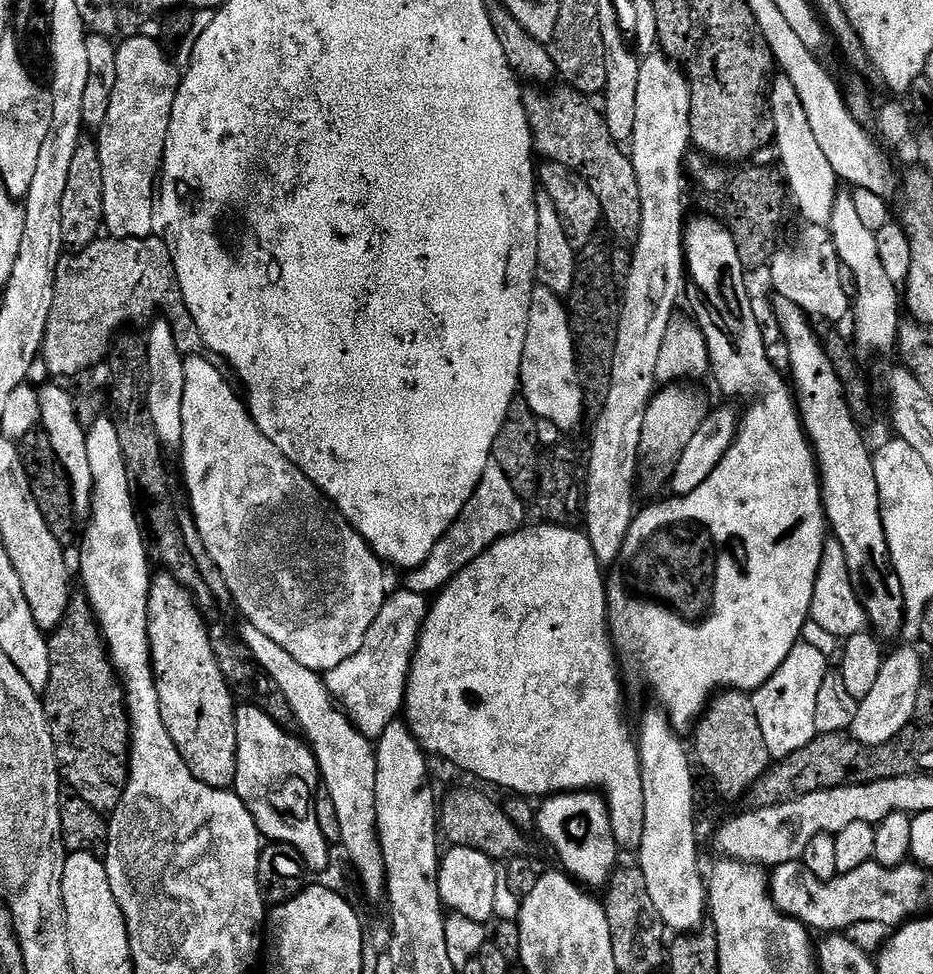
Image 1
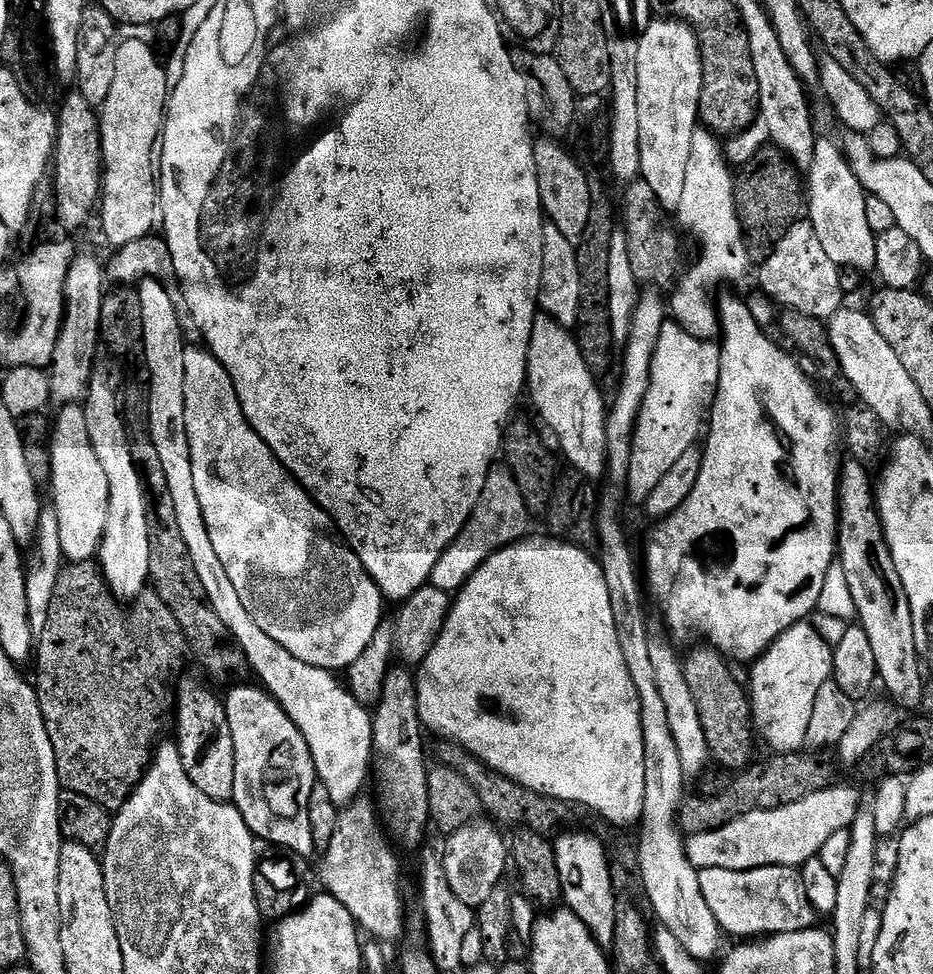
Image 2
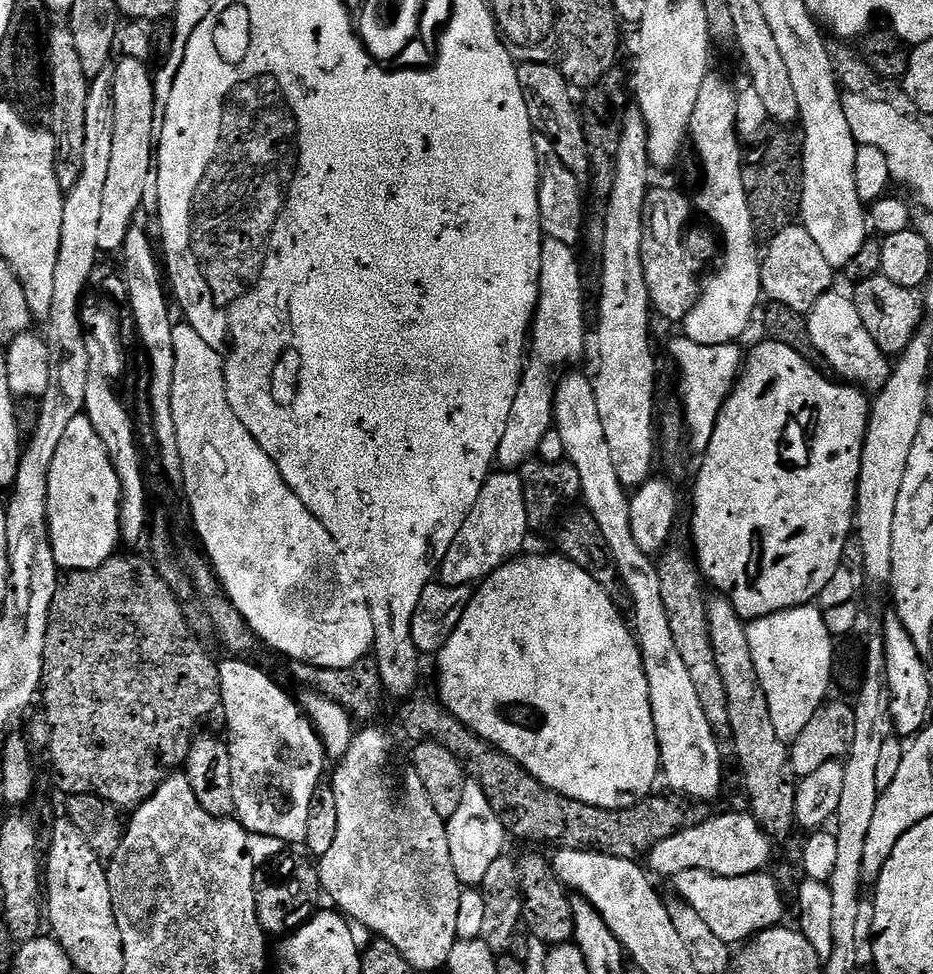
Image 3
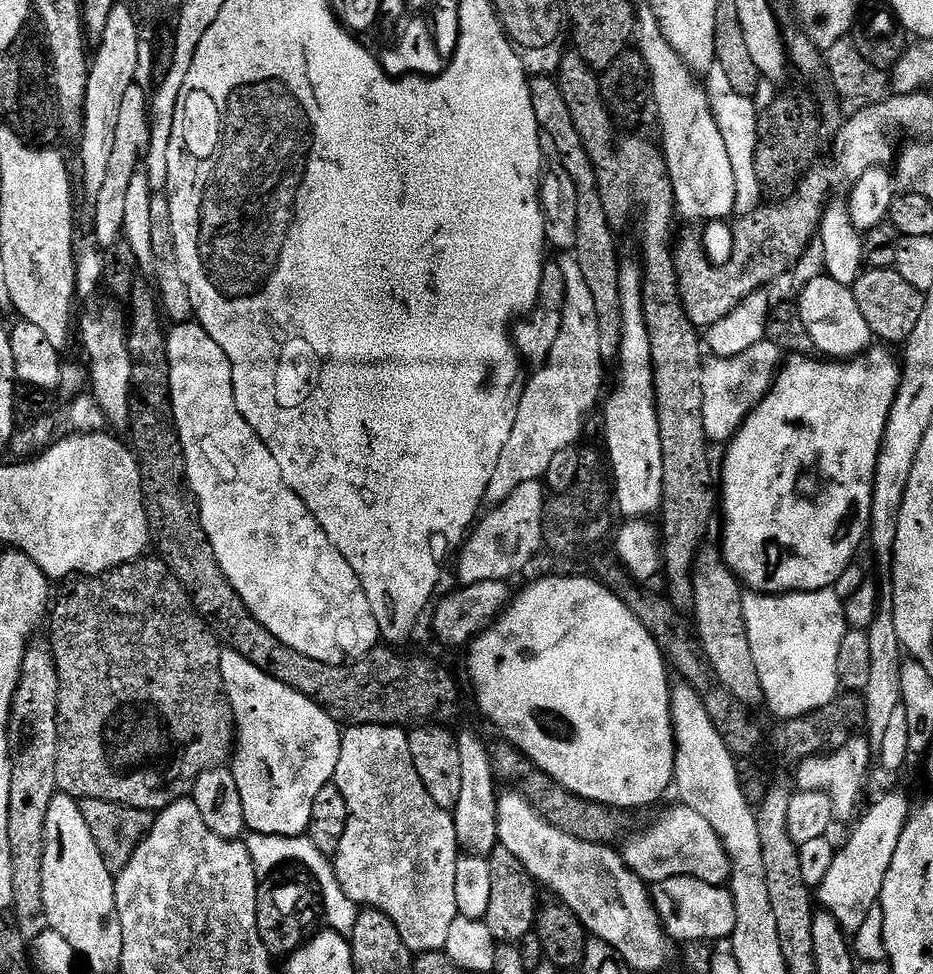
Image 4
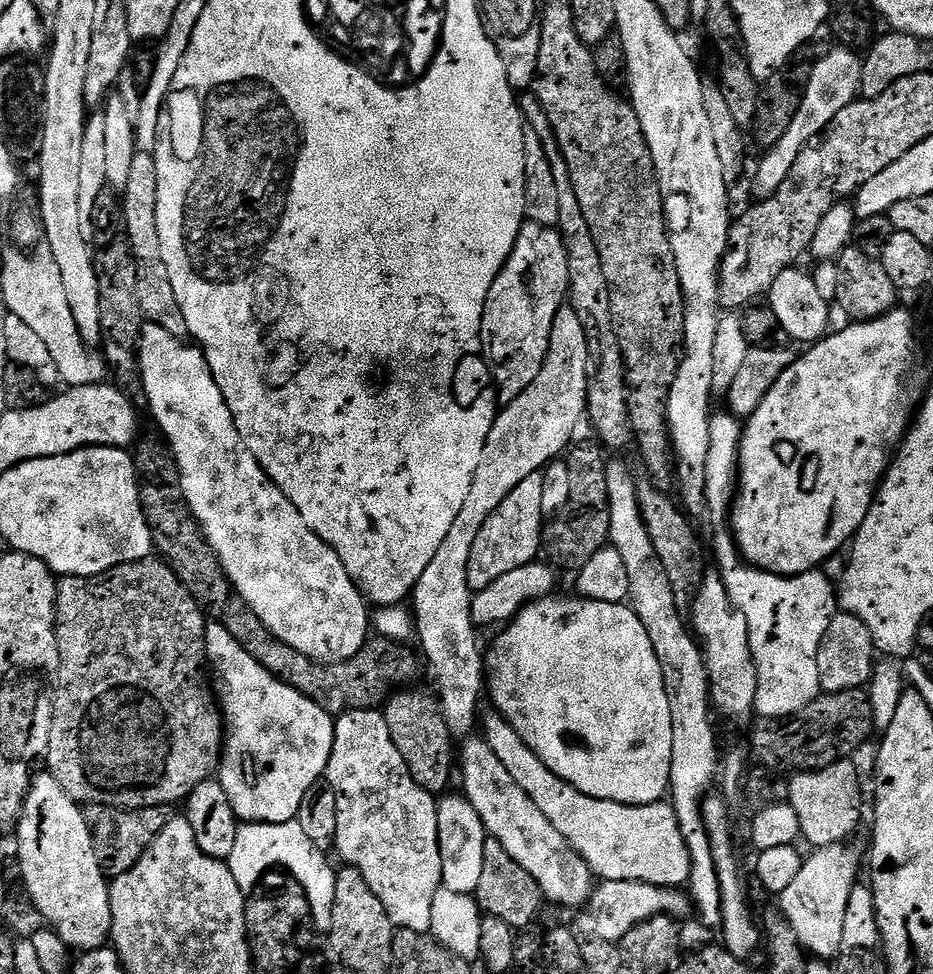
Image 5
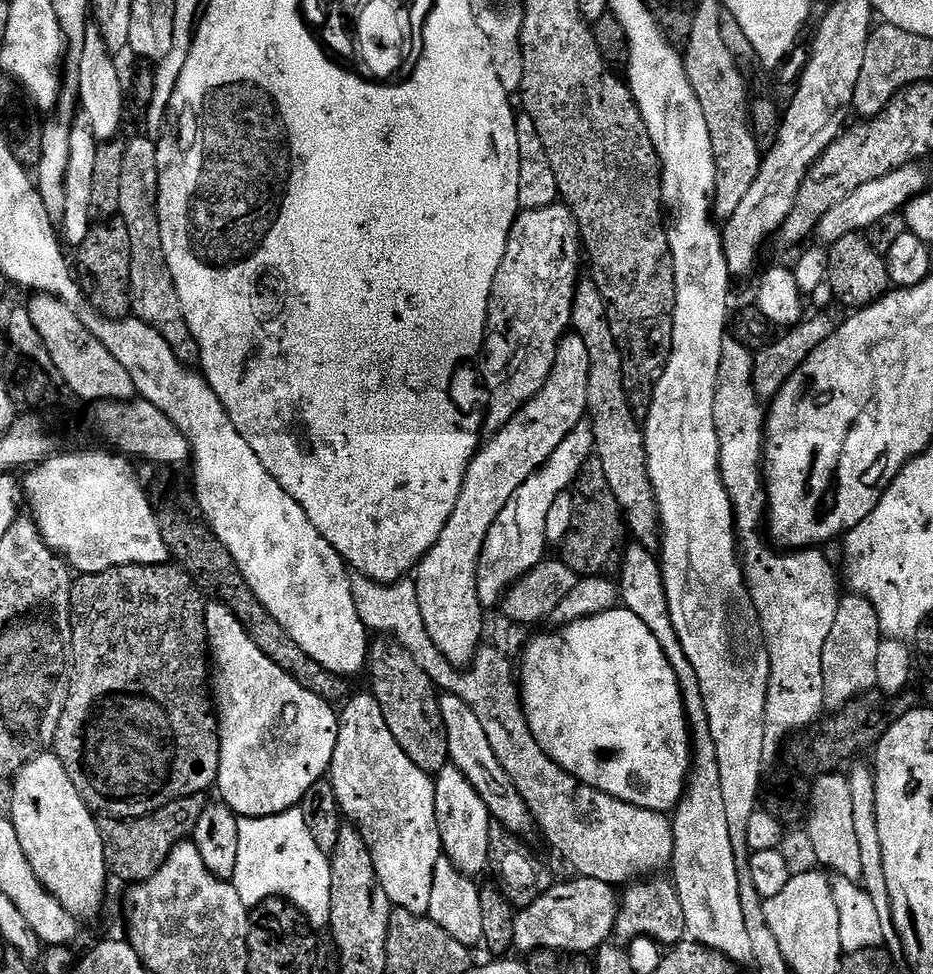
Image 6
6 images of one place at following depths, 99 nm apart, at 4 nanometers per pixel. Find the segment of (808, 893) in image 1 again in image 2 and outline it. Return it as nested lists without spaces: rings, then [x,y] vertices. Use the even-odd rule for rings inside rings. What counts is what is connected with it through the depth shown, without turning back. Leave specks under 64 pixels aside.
[[[766,866],[739,872],[721,868],[701,868],[702,898],[721,929],[736,938],[761,938],[780,932],[796,933],[815,925],[816,912],[803,893],[801,875],[792,868]]]

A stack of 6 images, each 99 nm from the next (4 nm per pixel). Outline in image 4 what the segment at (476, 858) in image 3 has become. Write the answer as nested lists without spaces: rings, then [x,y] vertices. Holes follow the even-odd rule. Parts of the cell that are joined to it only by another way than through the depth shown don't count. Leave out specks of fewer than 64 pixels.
[[[470,730],[457,733],[456,746],[459,758],[459,792],[452,809],[456,839],[461,847],[472,852],[488,854],[498,844],[494,773],[487,745]]]

